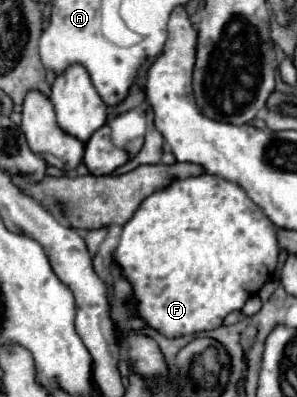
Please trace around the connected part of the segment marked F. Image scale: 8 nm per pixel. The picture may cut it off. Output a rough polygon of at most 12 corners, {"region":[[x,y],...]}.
{"region":[[210,173],[146,197],[114,251],[138,317],[220,327],[270,281],[274,223]]}

